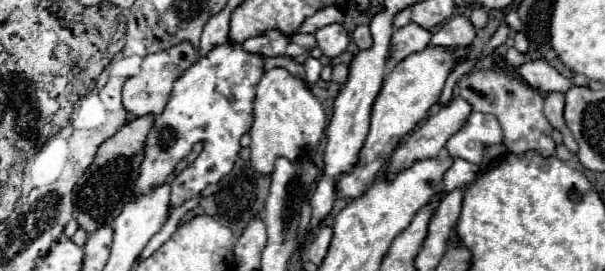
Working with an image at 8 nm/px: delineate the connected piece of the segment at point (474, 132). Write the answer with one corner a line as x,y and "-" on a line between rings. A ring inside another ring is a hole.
472,111
466,125
450,137
446,149
452,157
462,157
474,165
480,165
480,153
488,147
502,143
502,129
494,115

